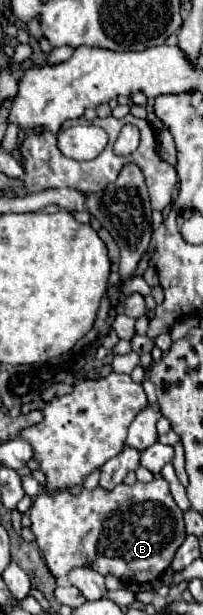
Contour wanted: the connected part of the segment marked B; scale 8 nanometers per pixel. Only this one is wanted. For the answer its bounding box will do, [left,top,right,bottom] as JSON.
[29,478,185,586]

